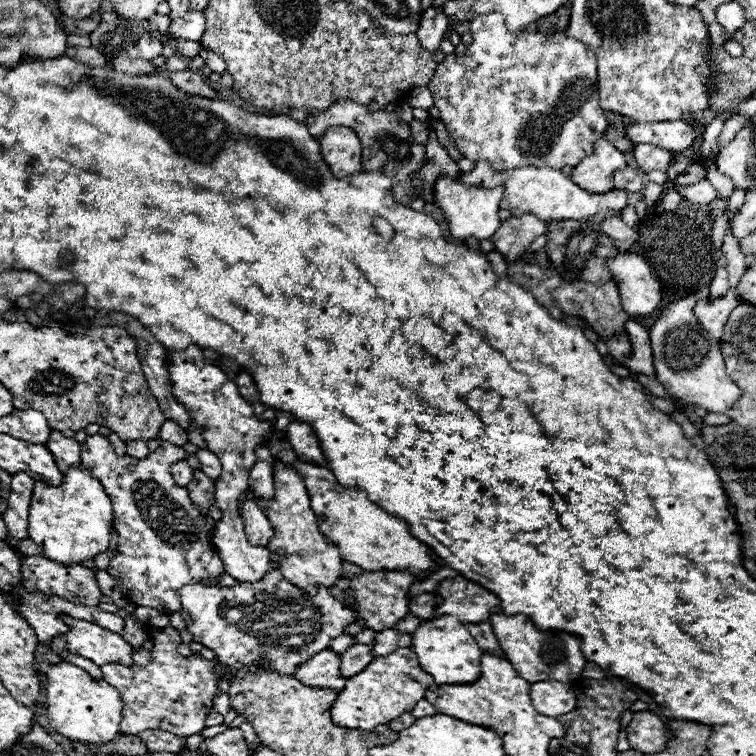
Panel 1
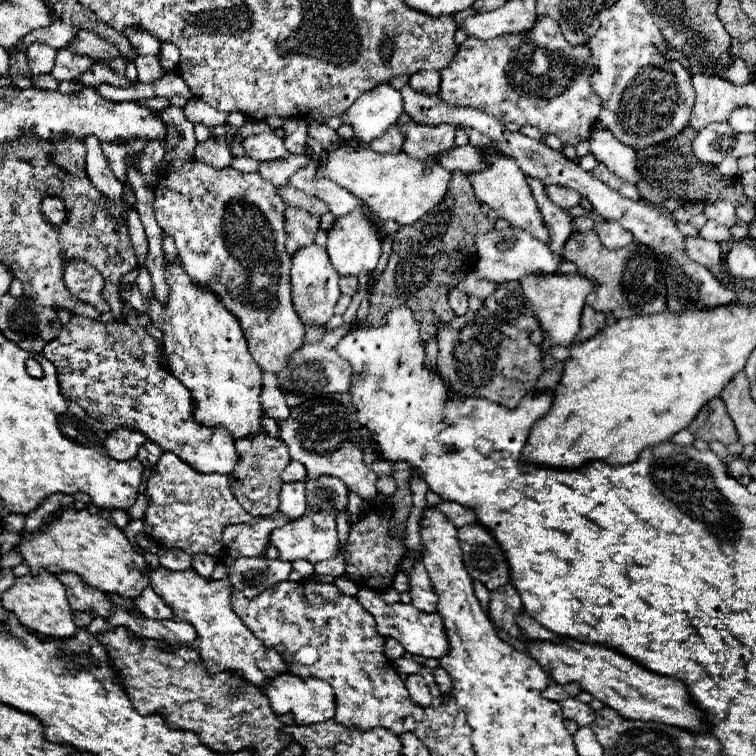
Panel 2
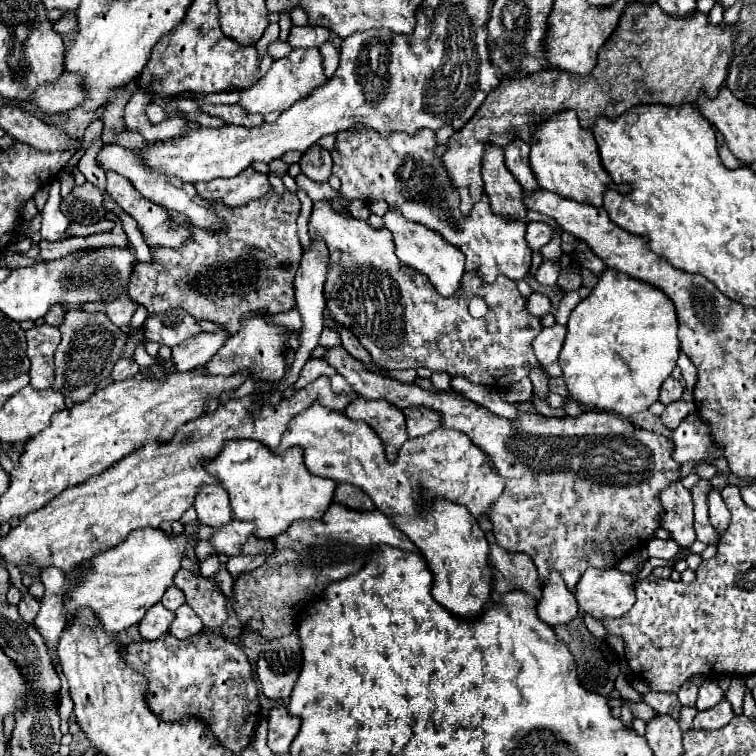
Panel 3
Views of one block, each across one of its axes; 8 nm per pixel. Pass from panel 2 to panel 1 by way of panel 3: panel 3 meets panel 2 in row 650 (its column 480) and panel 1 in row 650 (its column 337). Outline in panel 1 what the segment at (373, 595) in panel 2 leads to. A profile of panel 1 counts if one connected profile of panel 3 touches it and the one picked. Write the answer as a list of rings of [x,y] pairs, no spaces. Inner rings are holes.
[[[354,644],[342,654],[340,672],[344,678],[350,678],[358,672],[362,672],[372,662],[372,644]]]

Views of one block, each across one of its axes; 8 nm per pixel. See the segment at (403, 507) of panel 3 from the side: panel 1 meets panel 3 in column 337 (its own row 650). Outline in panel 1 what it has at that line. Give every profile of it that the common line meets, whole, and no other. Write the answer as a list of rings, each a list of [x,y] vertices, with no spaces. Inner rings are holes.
[[[434,616],[424,620],[412,632],[412,652],[416,652],[420,668],[428,672],[436,684],[468,684],[480,676],[480,656],[482,650],[470,636],[464,624],[454,616]]]

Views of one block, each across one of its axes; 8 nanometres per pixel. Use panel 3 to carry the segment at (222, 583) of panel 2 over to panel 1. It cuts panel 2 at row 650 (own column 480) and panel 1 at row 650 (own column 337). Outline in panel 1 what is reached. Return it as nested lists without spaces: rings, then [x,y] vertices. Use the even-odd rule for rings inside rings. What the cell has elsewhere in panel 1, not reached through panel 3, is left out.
[[[152,628],[140,650],[134,650],[134,664],[104,664],[100,666],[102,676],[112,684],[122,700],[122,734],[138,736],[142,730],[160,728],[178,736],[192,736],[204,728],[204,720],[214,712],[214,700],[220,696],[218,678],[212,662],[202,656],[184,658],[176,652],[180,644],[180,632],[174,628]]]

